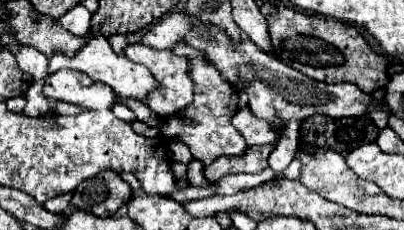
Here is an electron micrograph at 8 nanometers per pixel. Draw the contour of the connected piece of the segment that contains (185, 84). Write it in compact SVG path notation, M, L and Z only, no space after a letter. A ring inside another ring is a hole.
M129 44L125 48L125 56L137 64L143 64L151 70L151 74L159 80L161 88L159 92L151 92L151 96L147 98L147 106L159 114L159 116L167 116L173 114L175 110L185 108L191 98L193 98L193 80L191 80L191 72L189 72L189 60L185 56L175 56L171 50L155 50L155 48L147 48L145 44Z

